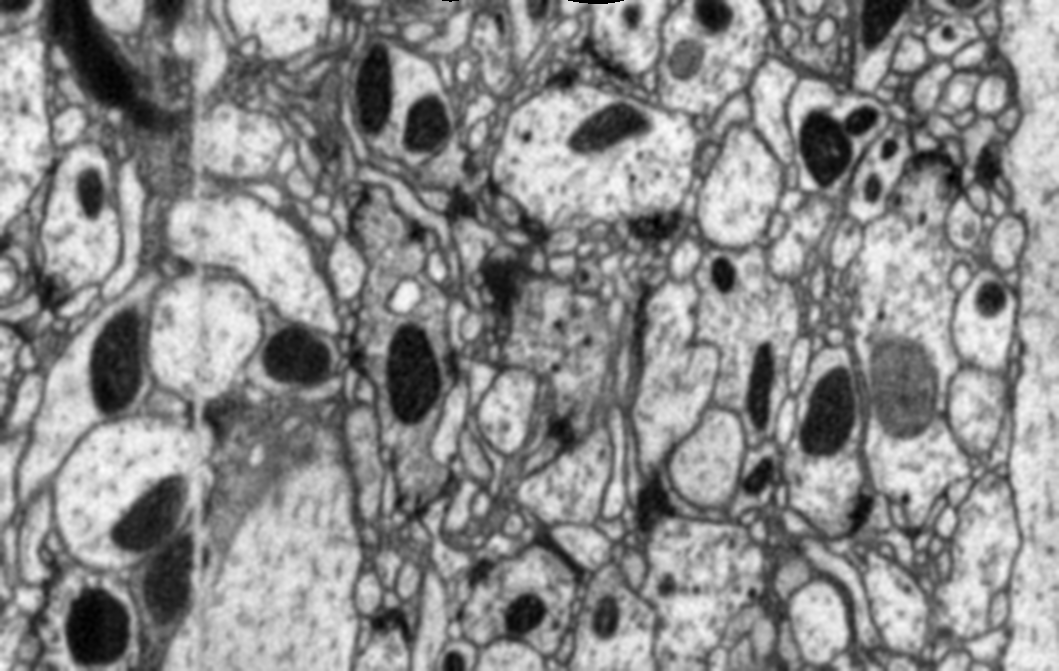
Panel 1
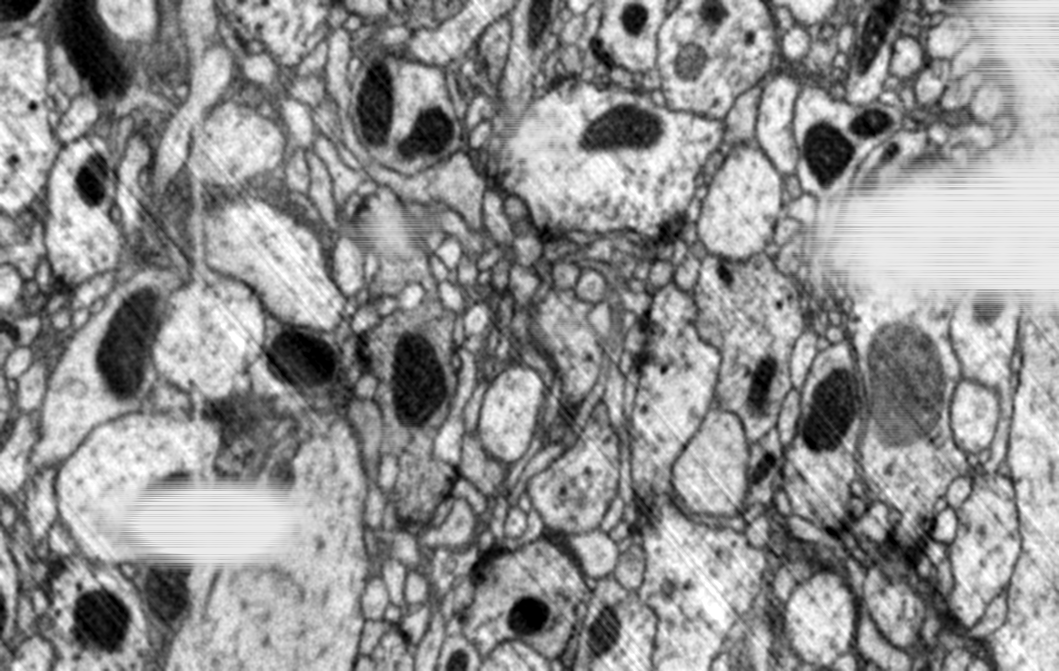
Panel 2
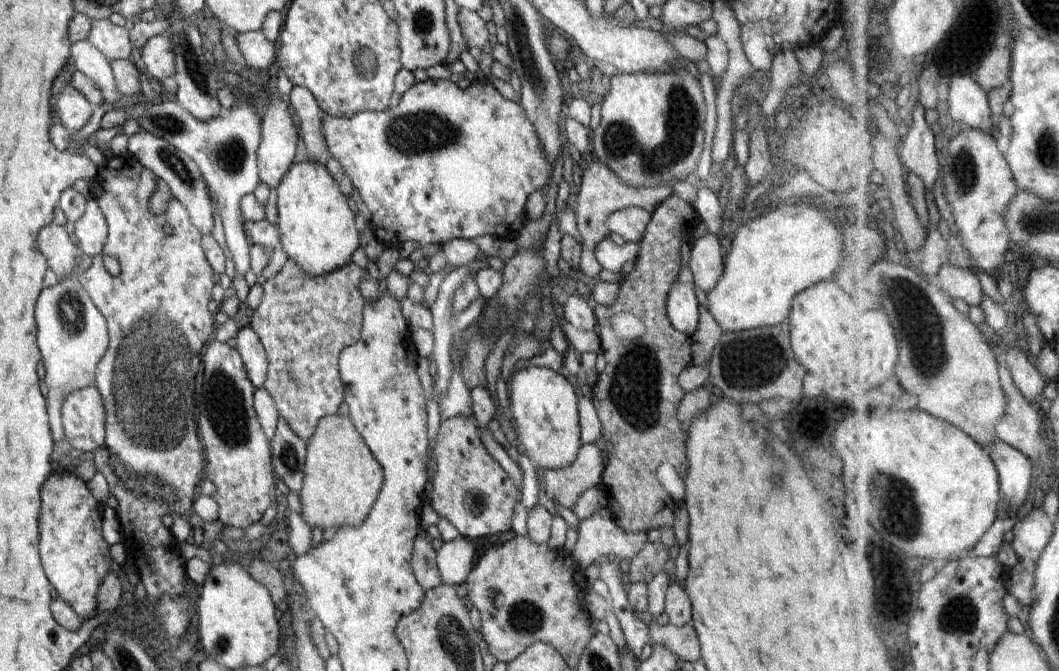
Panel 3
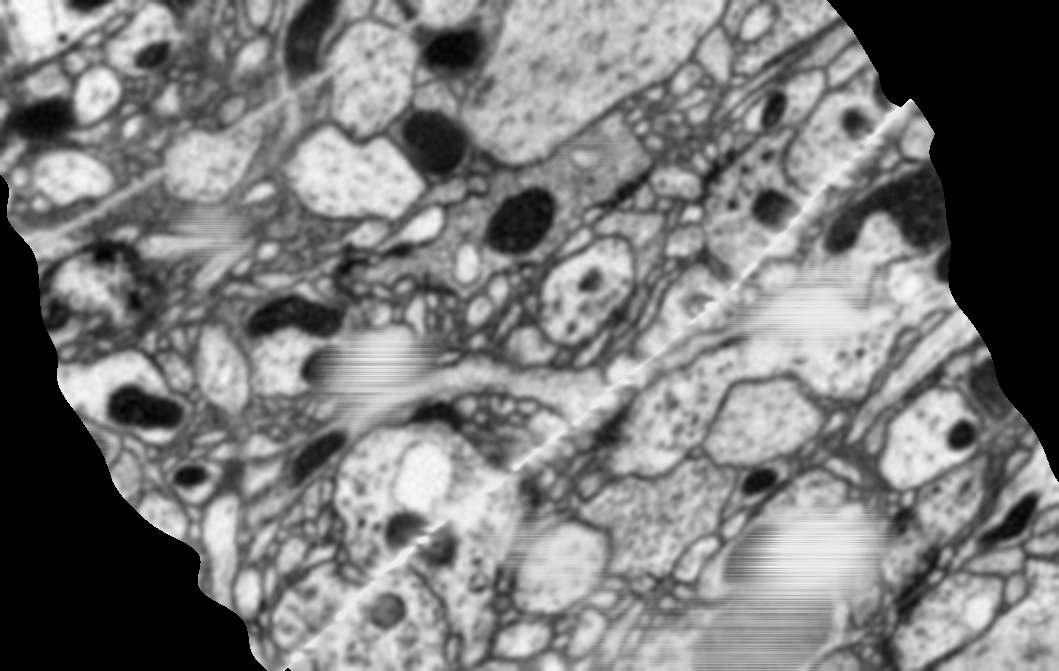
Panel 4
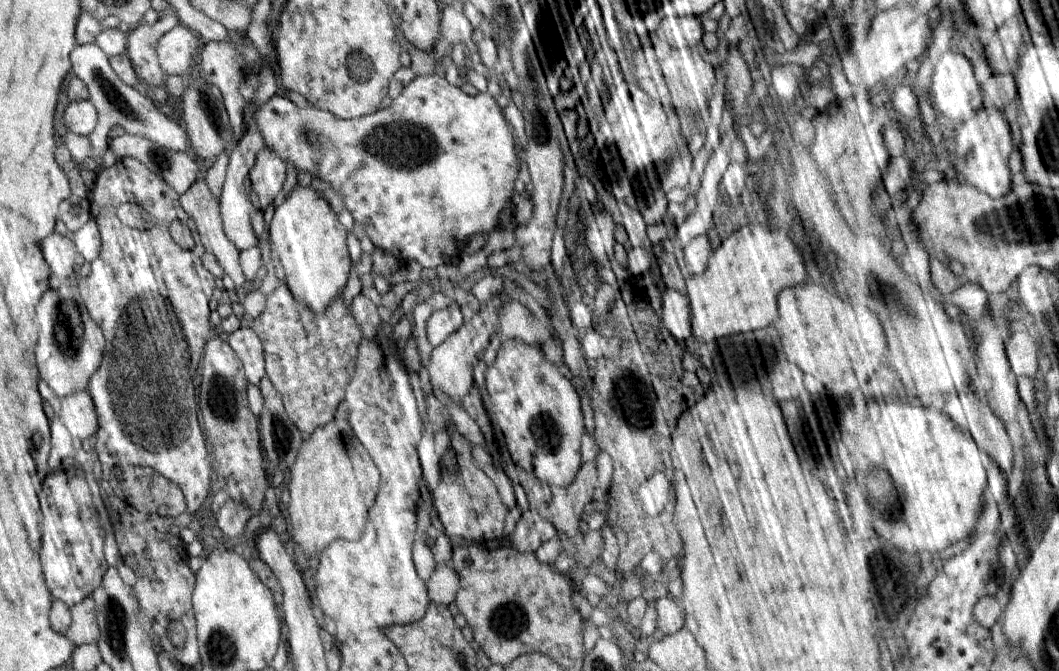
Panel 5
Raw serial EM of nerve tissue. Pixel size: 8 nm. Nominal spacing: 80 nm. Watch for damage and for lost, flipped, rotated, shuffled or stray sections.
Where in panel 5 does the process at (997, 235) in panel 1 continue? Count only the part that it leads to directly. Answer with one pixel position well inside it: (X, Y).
(61, 252)

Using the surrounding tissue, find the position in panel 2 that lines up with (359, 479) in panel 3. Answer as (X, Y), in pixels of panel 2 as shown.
(699, 479)

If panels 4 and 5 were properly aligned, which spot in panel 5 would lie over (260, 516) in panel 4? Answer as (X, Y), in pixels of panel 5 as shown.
(514, 21)

